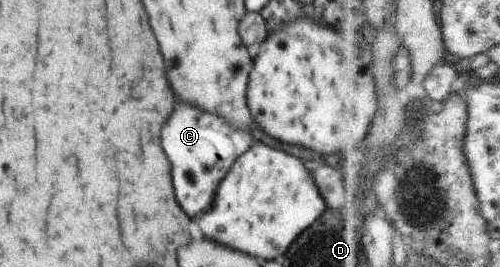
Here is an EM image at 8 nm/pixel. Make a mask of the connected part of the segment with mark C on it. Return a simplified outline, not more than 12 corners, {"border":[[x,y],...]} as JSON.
{"border":[[178,102],[160,132],[174,194],[212,207],[248,129]]}

